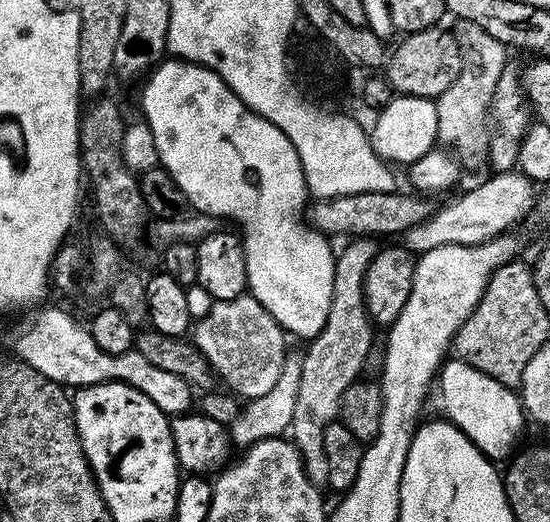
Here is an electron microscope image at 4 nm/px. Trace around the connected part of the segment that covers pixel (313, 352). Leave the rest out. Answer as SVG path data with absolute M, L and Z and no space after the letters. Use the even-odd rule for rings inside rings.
M354 238L343 252L337 253L332 278L332 306L328 306L328 322L324 330L309 341L306 356L301 357L300 390L296 390L296 406L288 429L289 439L302 455L304 470L318 488L328 485L328 458L324 458L324 430L339 419L342 395L348 386L363 375L362 367L370 356L375 329L364 306L364 274L376 251L370 238Z

